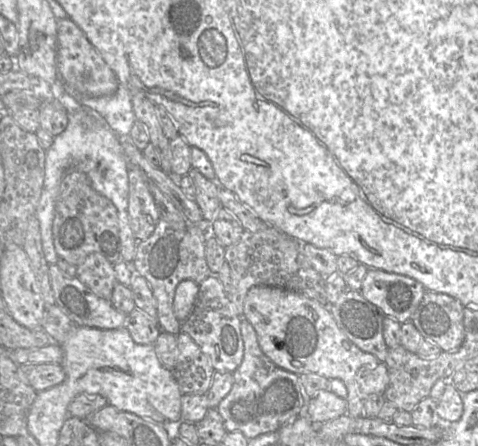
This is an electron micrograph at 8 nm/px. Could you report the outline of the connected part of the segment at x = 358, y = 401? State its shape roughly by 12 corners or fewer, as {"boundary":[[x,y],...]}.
{"boundary":[[253,286],[243,318],[262,352],[297,375],[340,379],[347,414],[364,415],[355,376],[381,361],[329,308]]}

